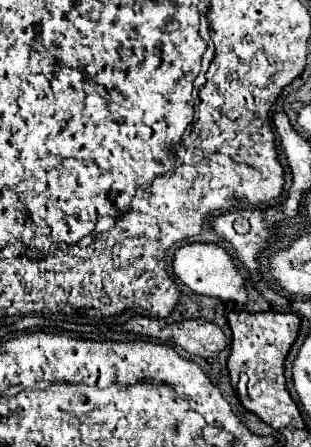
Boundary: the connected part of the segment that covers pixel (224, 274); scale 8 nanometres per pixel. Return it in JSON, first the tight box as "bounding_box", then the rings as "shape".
{"bounding_box":[172,243,246,305],"shape":[[[192,243],[176,249],[172,259],[172,271],[178,277],[180,283],[184,283],[188,289],[192,289],[198,295],[218,297],[222,301],[236,301],[240,305],[246,303],[246,291],[244,291],[244,279],[236,271],[232,257],[218,245],[212,243]]]}

